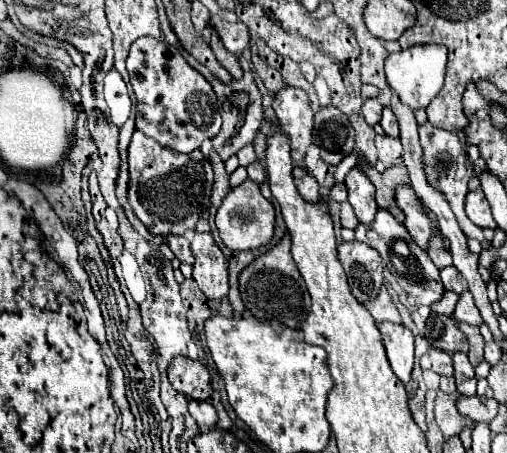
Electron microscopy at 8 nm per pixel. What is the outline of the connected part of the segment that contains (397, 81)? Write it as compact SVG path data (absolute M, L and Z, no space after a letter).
M421 44L389 54L389 58L385 60L385 74L389 86L397 92L399 100L407 104L411 110L417 110L417 108L427 108L429 102L439 94L445 78L445 64L447 64L445 46Z

